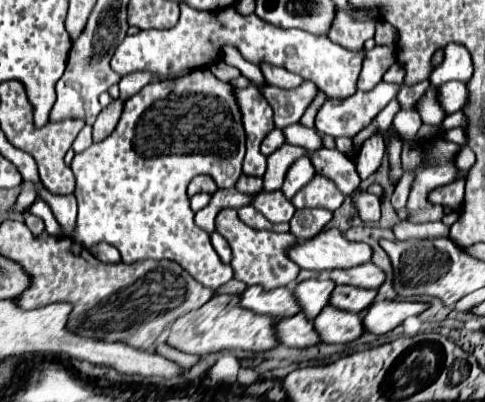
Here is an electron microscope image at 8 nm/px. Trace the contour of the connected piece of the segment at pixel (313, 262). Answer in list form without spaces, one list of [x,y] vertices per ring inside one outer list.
[[[325,229],[313,239],[289,247],[287,257],[301,269],[331,271],[371,261],[371,247],[345,239],[345,235],[337,229]]]

